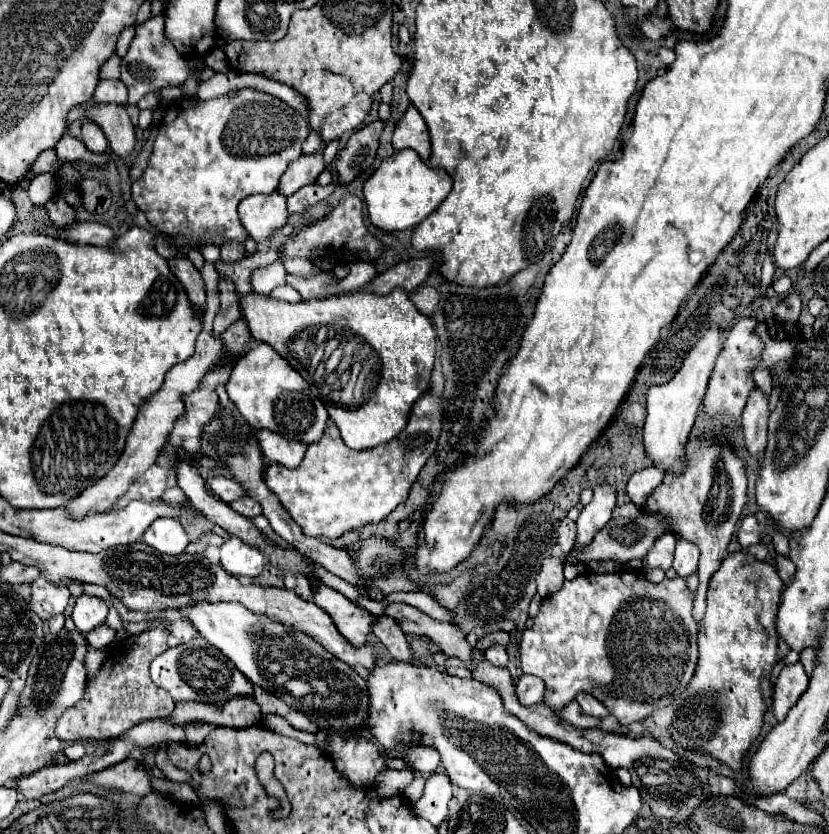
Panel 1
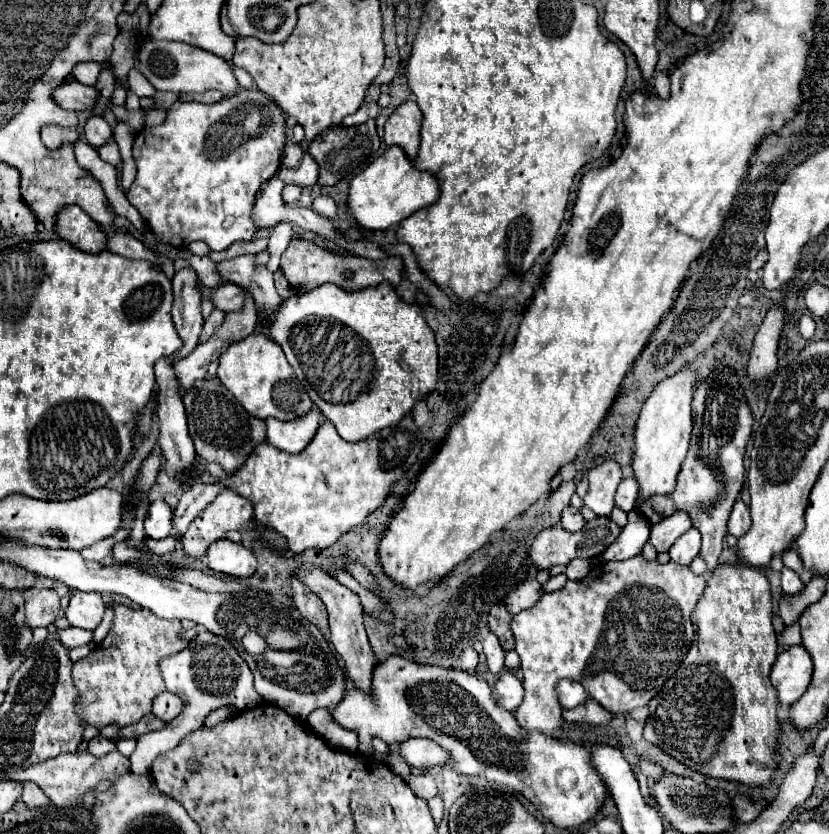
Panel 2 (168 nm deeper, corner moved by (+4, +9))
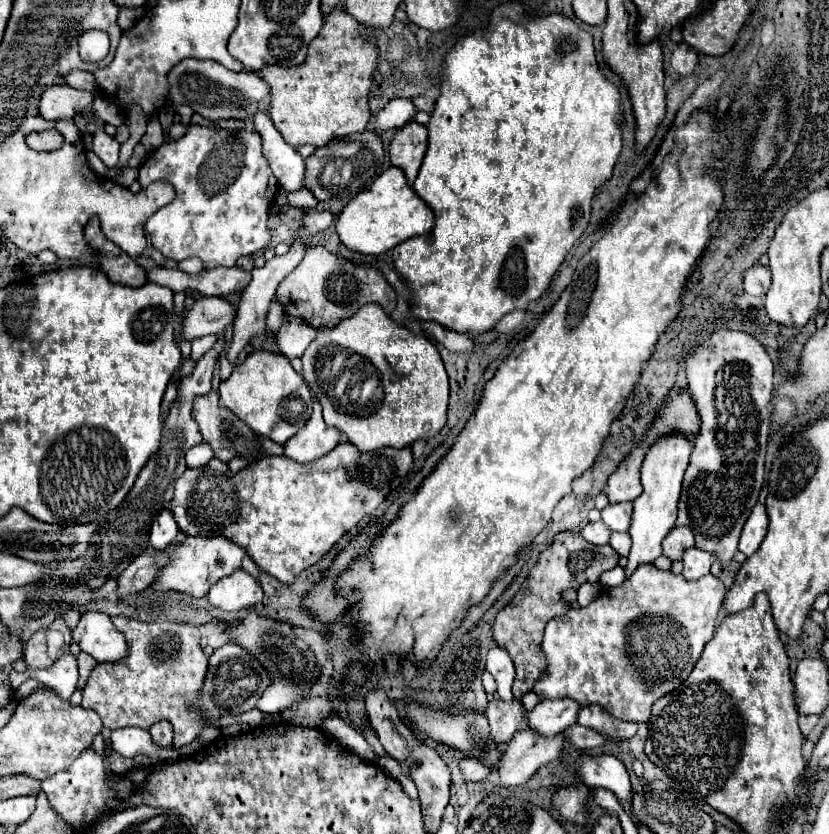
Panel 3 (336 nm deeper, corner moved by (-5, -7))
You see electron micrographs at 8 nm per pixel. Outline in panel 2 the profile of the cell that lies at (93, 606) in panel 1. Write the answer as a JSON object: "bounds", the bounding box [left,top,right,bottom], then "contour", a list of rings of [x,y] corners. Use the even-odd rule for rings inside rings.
{"bounds":[66,592,104,630],"contour":[[[72,592],[70,604],[66,608],[66,618],[70,626],[84,628],[84,630],[96,630],[104,616],[104,602],[98,592]]]}

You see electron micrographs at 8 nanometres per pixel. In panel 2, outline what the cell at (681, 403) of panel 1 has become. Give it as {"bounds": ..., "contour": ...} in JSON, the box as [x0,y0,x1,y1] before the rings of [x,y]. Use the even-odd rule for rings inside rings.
{"bounds":[632,368,696,502],"contour":[[[682,368],[674,376],[660,382],[646,404],[642,406],[636,424],[636,450],[632,460],[634,478],[638,482],[638,502],[646,502],[654,494],[672,494],[680,464],[688,452],[690,430],[692,430],[692,390],[696,386],[696,376],[690,368]]]}

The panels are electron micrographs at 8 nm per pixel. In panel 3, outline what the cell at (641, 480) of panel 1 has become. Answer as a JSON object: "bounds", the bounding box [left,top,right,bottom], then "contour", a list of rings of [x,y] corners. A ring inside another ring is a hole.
{"bounds":[601,502,633,532],"contour":[[[621,502],[621,504],[609,504],[601,510],[603,524],[613,532],[627,532],[631,526],[631,514],[633,514],[633,502]]]}

